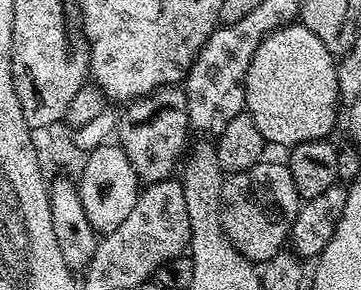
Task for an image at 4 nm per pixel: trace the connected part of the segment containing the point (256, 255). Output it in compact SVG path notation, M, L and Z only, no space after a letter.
M260 162L243 171L232 171L227 178L219 190L219 223L231 239L231 245L252 262L268 260L284 251L301 203L286 163Z

